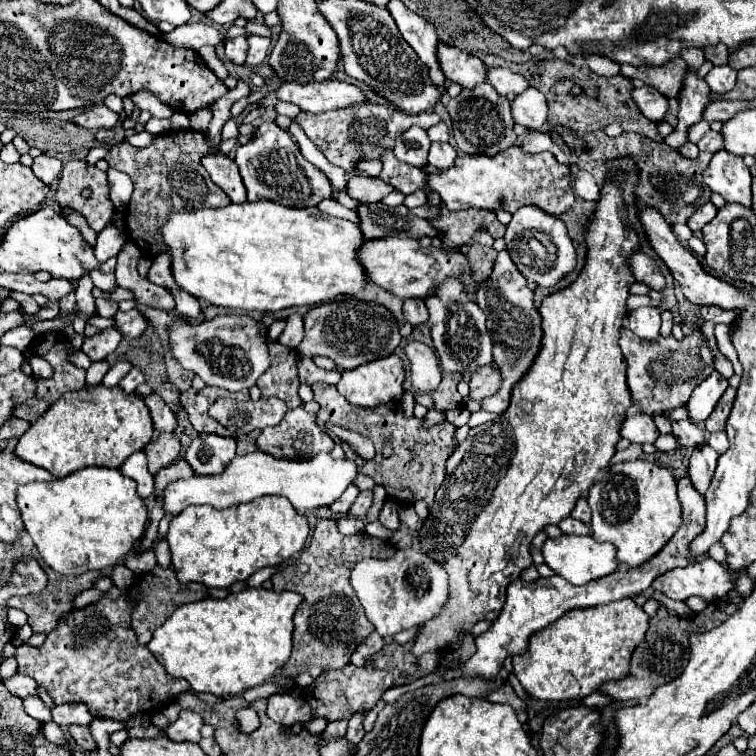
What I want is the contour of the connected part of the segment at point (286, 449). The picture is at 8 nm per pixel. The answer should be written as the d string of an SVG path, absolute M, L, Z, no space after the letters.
M303 407L289 409L289 411L285 413L285 417L281 419L279 425L261 429L261 435L257 437L255 445L257 445L259 451L263 451L263 453L267 453L267 455L283 457L283 459L293 459L293 461L313 459L315 455L319 455L319 453L323 453L323 451L329 453L329 451L335 447L333 439L317 425L315 413L307 413Z

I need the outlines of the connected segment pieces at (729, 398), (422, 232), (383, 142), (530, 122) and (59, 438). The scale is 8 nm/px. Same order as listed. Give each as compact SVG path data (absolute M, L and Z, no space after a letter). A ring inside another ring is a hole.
M727 387L727 391L723 393L723 397L719 399L717 407L713 409L711 417L705 421L705 429L709 433L715 433L715 431L723 431L725 429L725 423L727 423L727 417L731 413L733 401L735 401L735 389L733 387Z
M383 203L361 205L357 209L361 217L361 233L365 239L373 237L401 237L401 239L421 239L421 237L443 237L427 219L415 217L405 205L387 207Z
M359 103L343 109L333 109L325 113L305 113L301 111L295 121L303 127L305 135L321 149L321 153L333 163L343 167L347 173L355 173L355 163L361 159L377 159L381 149L393 149L393 141L411 125L419 125L421 129L429 129L441 121L441 117L433 111L421 113L417 117L397 113L397 109L389 109L389 105L371 105Z
M527 87L523 93L519 93L511 103L511 117L515 123L537 131L543 129L547 123L547 101L541 91L535 87Z
M97 385L93 389L65 393L65 397L55 401L47 413L27 429L15 449L17 457L47 469L55 477L65 477L89 465L121 467L131 453L141 451L153 437L155 429L149 409L137 393L125 395L119 387ZM65 397L77 397L77 405Z

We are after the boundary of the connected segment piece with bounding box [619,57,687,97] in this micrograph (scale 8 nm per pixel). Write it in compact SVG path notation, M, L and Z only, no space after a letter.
M675 57L659 67L655 65L643 65L643 67L633 67L623 63L621 71L623 77L627 79L639 79L649 87L655 87L659 93L663 93L665 97L677 97L677 93L681 91L681 81L685 75L687 63L681 57Z

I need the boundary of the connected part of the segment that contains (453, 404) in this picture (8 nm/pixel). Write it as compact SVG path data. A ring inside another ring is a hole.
M443 373L441 385L431 391L433 399L435 399L435 409L437 411L449 411L449 409L457 409L459 399L463 403L462 396L457 391L457 383L462 380L462 375L459 373L448 374Z

